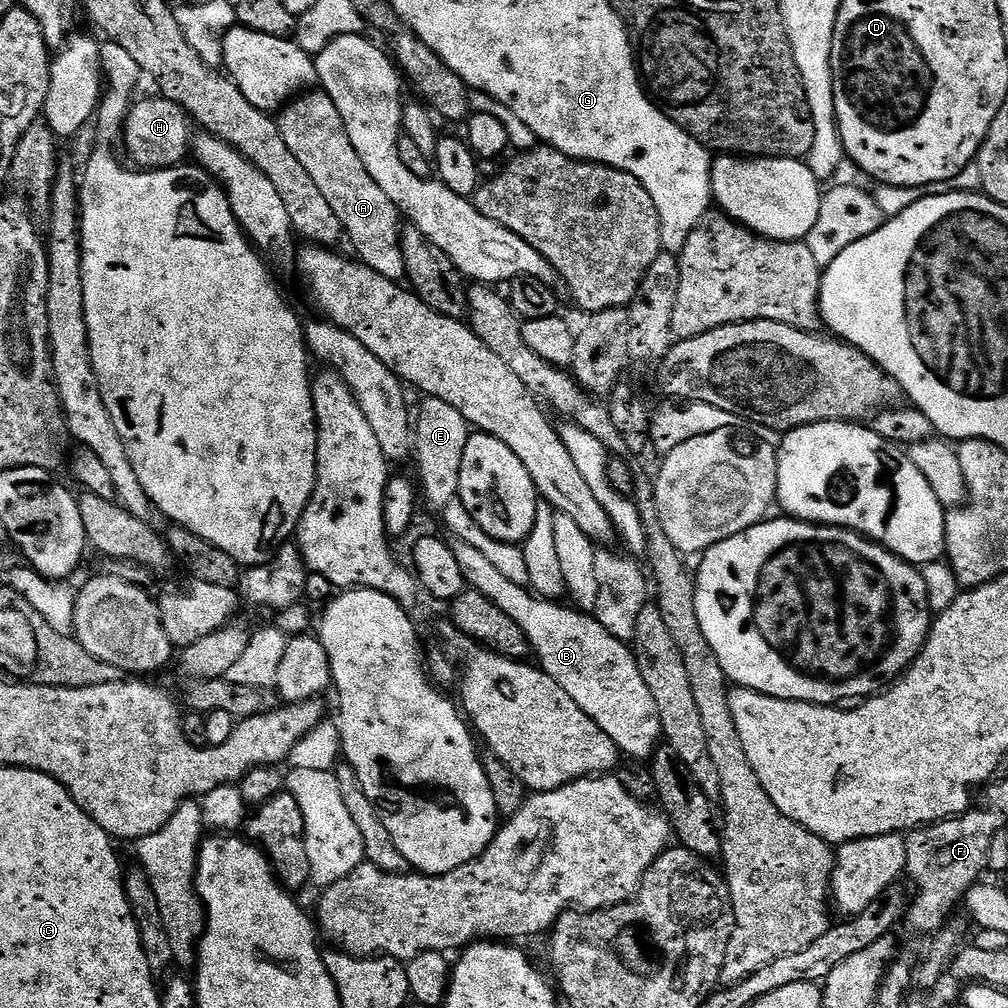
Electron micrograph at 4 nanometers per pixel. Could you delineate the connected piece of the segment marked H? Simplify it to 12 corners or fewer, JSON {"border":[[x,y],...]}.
{"border":[[159,94],[129,107],[123,155],[136,170],[183,165],[194,124]]}

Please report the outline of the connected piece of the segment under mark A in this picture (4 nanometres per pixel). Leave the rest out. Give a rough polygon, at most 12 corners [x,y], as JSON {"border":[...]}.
{"border":[[338,106],[279,109],[282,142],[338,214],[355,259],[403,281],[402,217]]}

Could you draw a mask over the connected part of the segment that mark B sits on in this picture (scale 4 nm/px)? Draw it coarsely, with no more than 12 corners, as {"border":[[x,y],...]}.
{"border":[[451,541],[471,591],[528,640],[538,667],[647,761],[658,706],[633,649]]}

